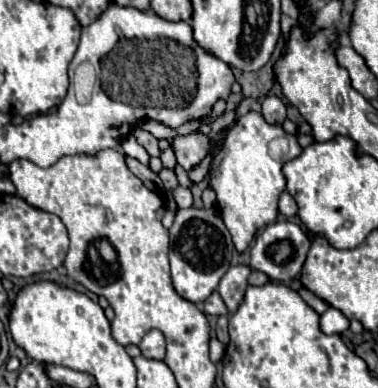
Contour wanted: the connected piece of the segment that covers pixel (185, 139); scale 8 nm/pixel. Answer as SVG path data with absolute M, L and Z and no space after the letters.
M192 131L190 135L174 137L170 145L174 149L178 165L182 165L186 171L190 171L192 167L196 167L210 153L212 139L206 133Z

